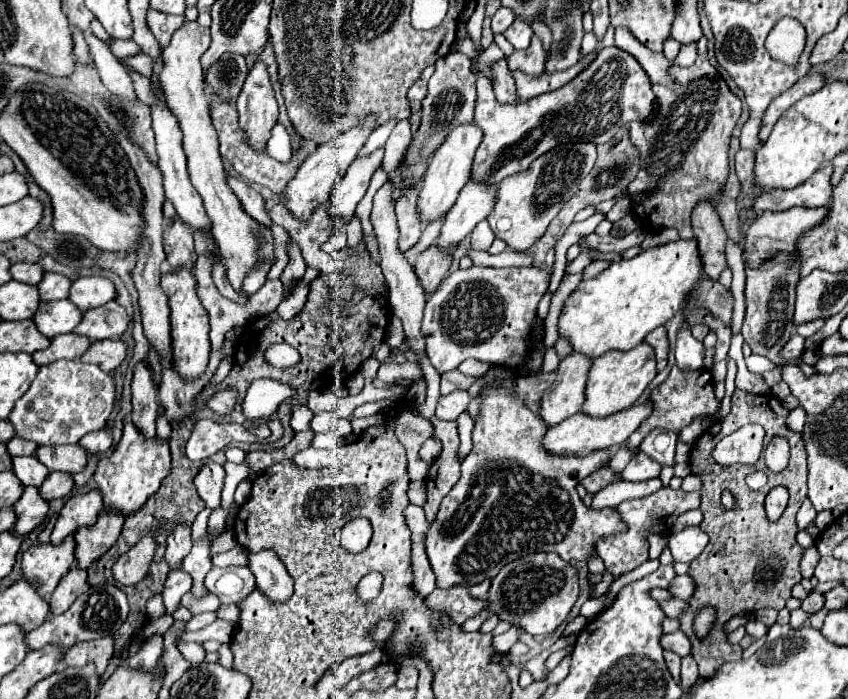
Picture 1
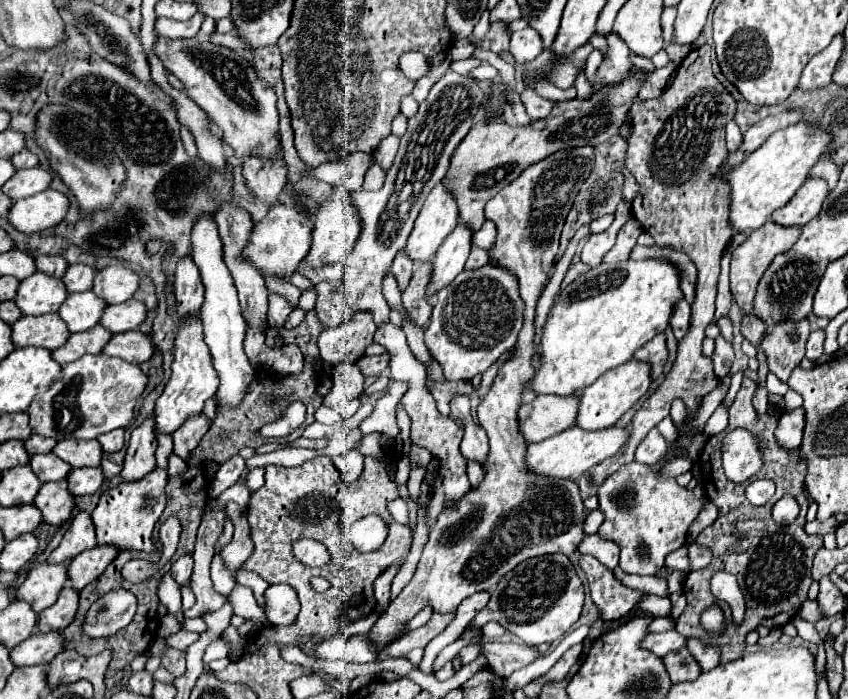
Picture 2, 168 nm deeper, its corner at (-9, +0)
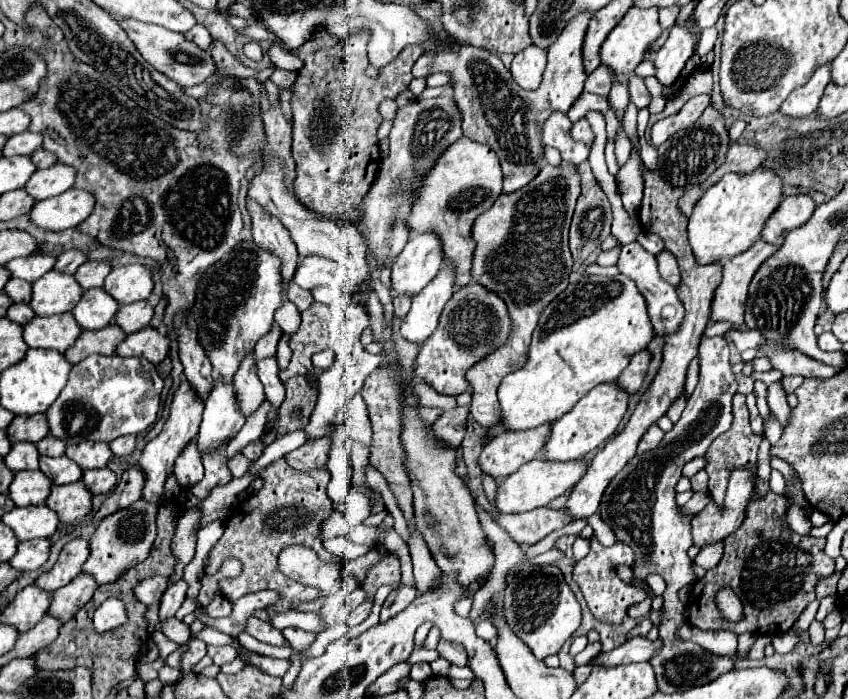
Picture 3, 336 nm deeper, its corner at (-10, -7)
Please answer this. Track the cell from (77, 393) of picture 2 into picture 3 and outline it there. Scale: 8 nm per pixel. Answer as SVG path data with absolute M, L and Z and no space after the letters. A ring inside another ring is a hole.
M88 356L72 366L64 392L46 412L50 434L66 444L80 444L82 440L112 442L124 434L140 434L156 420L162 386L154 364L144 358Z

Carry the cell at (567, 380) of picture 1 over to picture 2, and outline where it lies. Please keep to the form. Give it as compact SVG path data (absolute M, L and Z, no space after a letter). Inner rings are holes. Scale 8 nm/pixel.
M535 397L531 403L519 407L517 421L525 443L545 441L575 423L577 397Z

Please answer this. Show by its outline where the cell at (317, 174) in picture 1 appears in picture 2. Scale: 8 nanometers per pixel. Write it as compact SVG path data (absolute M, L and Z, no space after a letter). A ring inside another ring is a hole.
M283 205L283 209L271 209L253 225L243 257L251 261L263 277L279 277L285 281L285 277L297 271L301 259L307 255L307 245L311 245L311 221L299 221L299 217L291 213L291 205Z

